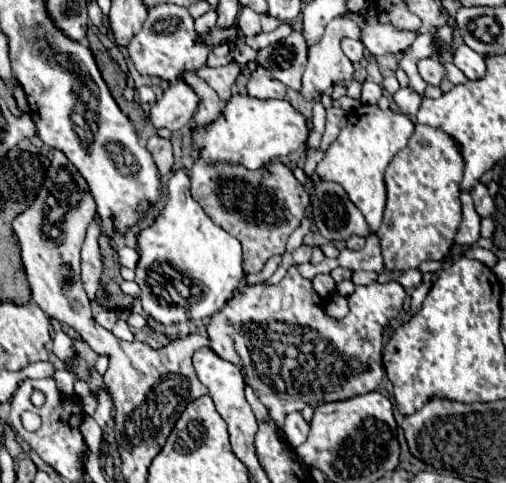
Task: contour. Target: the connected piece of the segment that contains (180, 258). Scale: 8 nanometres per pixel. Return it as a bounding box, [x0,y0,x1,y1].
[135,168,244,334]

